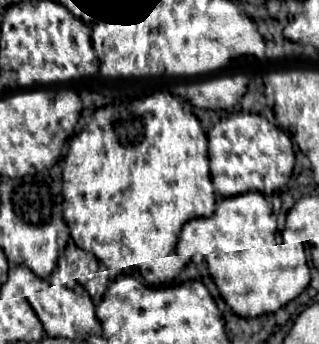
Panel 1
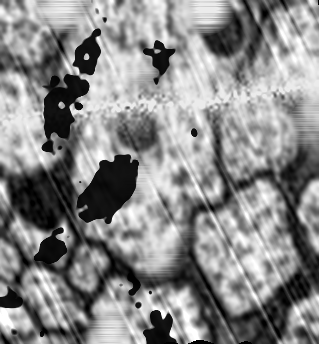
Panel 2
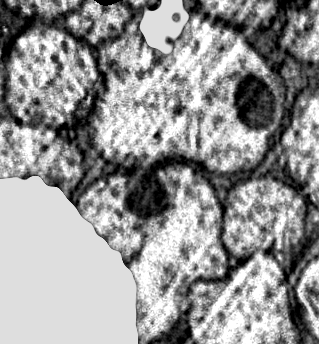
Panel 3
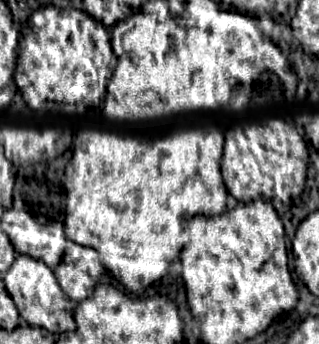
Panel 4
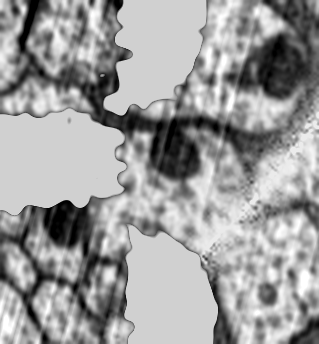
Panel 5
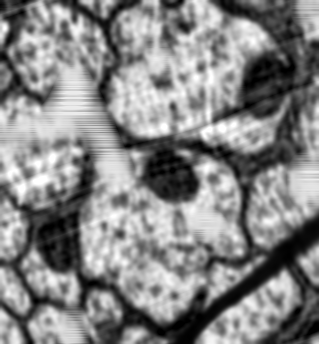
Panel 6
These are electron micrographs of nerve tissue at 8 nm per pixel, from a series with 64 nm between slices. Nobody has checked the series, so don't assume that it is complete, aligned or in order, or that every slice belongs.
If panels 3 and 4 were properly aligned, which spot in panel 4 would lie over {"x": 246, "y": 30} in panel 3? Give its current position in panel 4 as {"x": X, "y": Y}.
{"x": 262, "y": 14}

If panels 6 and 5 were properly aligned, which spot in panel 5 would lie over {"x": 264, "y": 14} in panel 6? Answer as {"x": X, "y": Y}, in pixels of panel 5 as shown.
{"x": 280, "y": 3}

